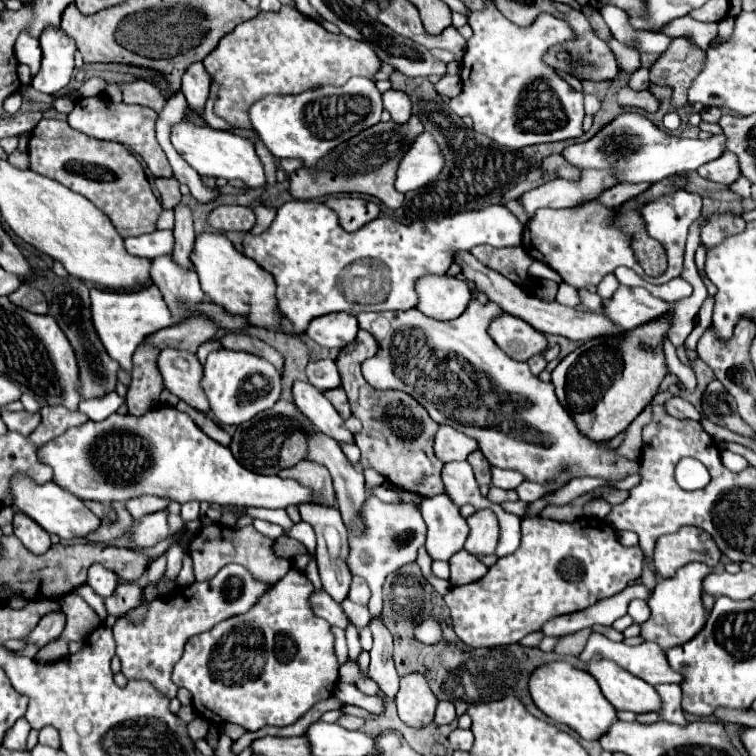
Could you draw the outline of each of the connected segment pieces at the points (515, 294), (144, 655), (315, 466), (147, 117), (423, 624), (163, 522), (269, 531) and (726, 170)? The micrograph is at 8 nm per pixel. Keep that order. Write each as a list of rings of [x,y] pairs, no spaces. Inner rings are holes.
[[[460,251],[458,255],[454,255],[456,261],[460,261],[462,265],[462,273],[466,275],[466,279],[474,281],[476,283],[476,289],[478,291],[484,291],[486,297],[494,303],[498,303],[506,313],[514,315],[514,317],[520,317],[524,319],[526,323],[530,323],[532,327],[536,327],[540,333],[546,333],[546,335],[564,335],[568,339],[574,339],[574,341],[586,341],[586,339],[592,339],[594,335],[618,335],[620,329],[616,329],[614,325],[610,325],[610,319],[606,319],[606,315],[602,313],[588,313],[588,311],[576,311],[576,309],[570,309],[570,307],[562,307],[558,305],[556,301],[552,303],[546,303],[526,291],[522,291],[522,287],[510,283],[510,279],[502,277],[500,273],[496,271],[490,271],[488,267],[484,267],[482,263],[478,263],[468,251]]]
[[[226,565],[210,581],[196,581],[188,587],[178,587],[174,593],[152,601],[146,619],[140,625],[128,623],[126,617],[118,617],[112,631],[116,641],[116,655],[122,661],[122,673],[128,679],[142,679],[152,683],[162,695],[170,699],[176,697],[178,687],[170,675],[182,657],[186,641],[196,633],[208,631],[222,619],[246,613],[266,589],[268,585],[258,583],[242,565]]]
[[[304,459],[302,463],[298,463],[298,465],[290,467],[290,469],[282,469],[278,473],[278,477],[294,479],[302,487],[310,489],[312,495],[314,495],[314,501],[318,505],[334,507],[334,503],[336,503],[336,493],[334,493],[334,487],[332,487],[332,475],[320,463]]]
[[[96,95],[96,97],[80,97],[76,101],[74,111],[68,115],[70,127],[84,131],[86,135],[92,135],[96,139],[106,139],[106,141],[118,141],[122,145],[128,145],[134,153],[138,153],[148,169],[154,173],[154,177],[174,177],[174,171],[162,151],[162,147],[156,141],[154,135],[154,125],[156,125],[158,113],[152,111],[150,107],[144,105],[128,105],[124,101],[114,103],[106,95]]]
[[[434,615],[422,617],[414,623],[414,639],[424,645],[438,645],[442,641],[442,625]]]
[[[156,511],[146,515],[146,519],[140,519],[138,527],[132,529],[136,547],[152,547],[164,539],[170,537],[170,525],[168,525],[168,511]]]
[[[254,519],[252,527],[254,527],[256,531],[260,531],[264,537],[270,537],[270,539],[278,539],[278,537],[284,533],[282,527],[272,525],[272,523],[268,523],[268,521],[262,521],[262,519]]]
[[[724,151],[718,159],[704,163],[702,167],[698,167],[698,175],[716,183],[724,183],[730,185],[740,177],[738,171],[738,159],[734,159],[734,153]]]

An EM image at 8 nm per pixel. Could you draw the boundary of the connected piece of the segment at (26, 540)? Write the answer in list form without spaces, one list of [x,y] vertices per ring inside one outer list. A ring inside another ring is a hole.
[[[16,511],[14,515],[14,535],[36,555],[46,553],[52,545],[50,541],[50,533],[42,531],[42,527],[38,527],[38,523],[34,523],[34,519],[26,519],[26,515],[22,511]]]

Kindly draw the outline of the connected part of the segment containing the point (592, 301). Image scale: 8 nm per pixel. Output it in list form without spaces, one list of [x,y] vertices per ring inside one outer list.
[[[578,289],[580,301],[590,309],[590,311],[600,311],[602,309],[602,299],[596,293],[590,293],[588,289]]]

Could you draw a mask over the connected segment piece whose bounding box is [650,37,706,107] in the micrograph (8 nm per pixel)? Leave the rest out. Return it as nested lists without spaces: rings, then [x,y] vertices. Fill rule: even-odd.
[[[682,37],[672,39],[668,49],[650,67],[650,81],[656,85],[670,85],[674,89],[672,103],[682,107],[686,103],[686,91],[698,73],[704,69],[706,53],[692,49]]]

